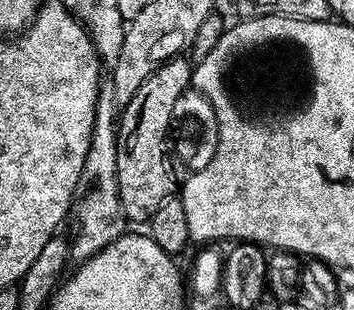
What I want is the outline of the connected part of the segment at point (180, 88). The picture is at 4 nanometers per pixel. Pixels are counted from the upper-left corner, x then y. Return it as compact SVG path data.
M175 58L161 64L136 90L136 98L132 102L124 105L120 112L120 123L118 126L118 149L116 150L116 178L120 182L120 206L124 210L127 221L145 225L164 206L164 202L171 199L179 191L179 181L174 181L174 172L170 169L170 164L166 161L166 152L168 156L168 137L171 135L170 123L172 122L172 106L176 106L176 98L184 94L190 88L190 74L192 64L189 59Z

